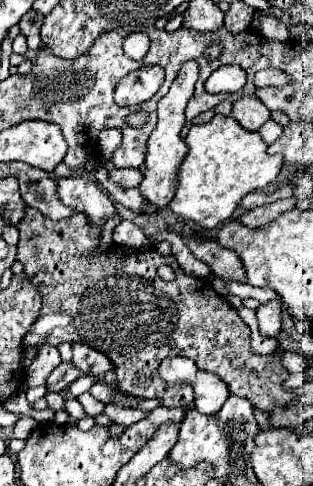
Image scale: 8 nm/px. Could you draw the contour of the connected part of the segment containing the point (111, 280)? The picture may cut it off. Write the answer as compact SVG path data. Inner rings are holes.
M27 207L27 215L19 225L21 239L17 243L17 259L25 265L25 273L29 275L29 281L41 291L43 307L41 311L51 311L49 315L39 315L39 319L31 325L33 329L23 337L23 347L33 345L45 345L49 335L55 331L55 345L67 341L67 343L85 343L101 353L105 353L111 363L115 365L117 385L129 395L145 397L145 399L161 399L161 405L167 407L193 407L193 391L189 383L163 383L159 377L159 363L167 357L187 357L191 359L201 371L209 371L219 375L227 385L229 391L237 397L249 399L257 409L271 413L271 409L277 403L295 403L295 391L283 389L283 381L289 375L289 371L283 367L281 357L277 355L255 355L251 351L251 329L245 325L245 321L239 317L237 309L231 307L225 297L217 295L209 279L187 275L181 267L177 267L177 259L173 255L163 255L155 249L155 245L139 247L139 249L127 249L119 251L121 247L115 247L113 253L109 245L101 247L101 235L95 235L91 231L91 223L87 223L87 215L77 213L71 219L65 221L51 221L41 211L35 211ZM161 263L167 263L175 269L177 277L175 281L167 283L157 275L157 267Z

